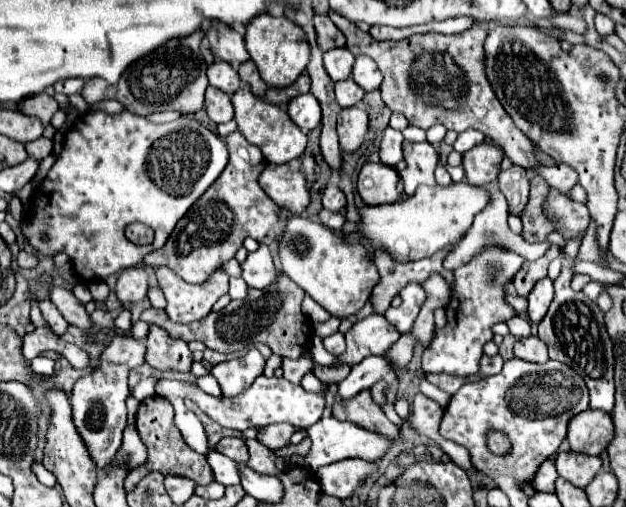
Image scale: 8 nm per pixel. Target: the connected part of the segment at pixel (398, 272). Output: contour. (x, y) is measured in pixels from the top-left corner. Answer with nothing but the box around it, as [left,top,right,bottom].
[371,247,453,313]

